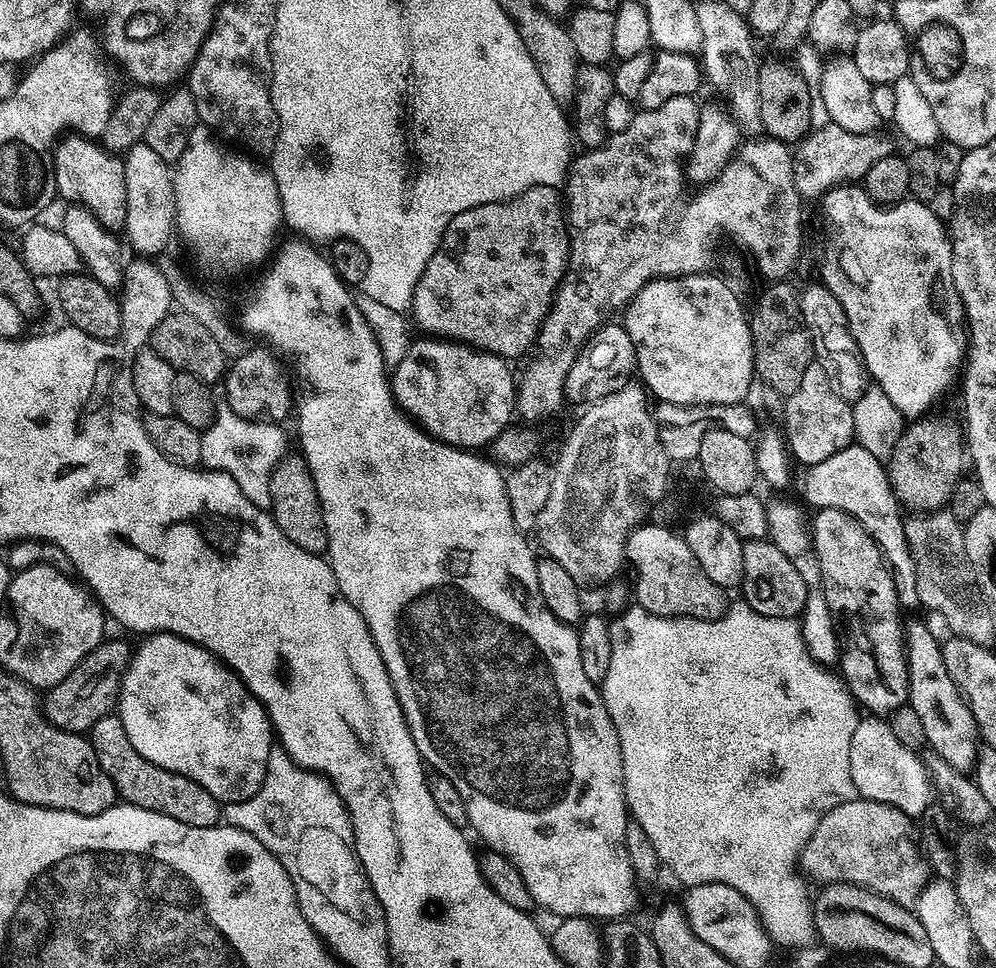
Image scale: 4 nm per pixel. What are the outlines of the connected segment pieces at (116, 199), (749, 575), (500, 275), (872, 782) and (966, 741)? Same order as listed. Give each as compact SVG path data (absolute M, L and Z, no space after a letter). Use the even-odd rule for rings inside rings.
M79 134L67 135L55 147L56 174L62 185L62 196L75 202L98 220L102 227L116 234L126 222L126 178L124 161L119 155L107 152L95 139Z
M768 538L745 540L742 550L744 582L742 585L743 603L750 605L758 614L770 618L799 617L806 606L808 590L802 574L796 569L797 561L791 560Z
M533 184L509 200L495 200L462 210L462 214L452 219L434 258L430 258L412 292L410 316L424 331L421 333L466 344L479 352L502 356L509 362L537 343L537 337L545 327L544 319L549 319L556 293L569 267L566 204L561 193L559 196L556 192L559 191L551 184Z
M861 719L860 725L854 730L850 738L850 778L854 778L857 793L866 800L878 800L883 804L890 804L905 812L909 818L920 818L928 804L933 803L934 784L930 773L924 766L924 761L913 749L902 746L898 738L894 738L894 730L890 730L887 719Z
M909 623L906 628L906 647L908 650L908 698L907 703L918 710L918 718L922 718L922 726L926 729L927 747L937 752L954 770L968 774L975 769L978 755L978 733L974 714L968 708L968 702L960 695L954 678L950 678L950 670L946 670L946 662L942 662L942 644L924 624Z

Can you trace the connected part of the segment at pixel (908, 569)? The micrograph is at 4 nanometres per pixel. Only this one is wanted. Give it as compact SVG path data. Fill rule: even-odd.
M853 442L848 447L838 450L838 454L826 458L826 462L818 462L811 465L805 472L808 473L804 476L804 496L813 504L813 509L840 508L846 514L853 516L876 539L876 545L879 546L880 552L892 573L892 581L896 587L901 609L919 609L921 603L918 596L918 574L916 573L916 563L912 557L912 551L904 533L905 517L903 515L900 516L902 505L892 493L892 487L888 481L888 474L882 460Z

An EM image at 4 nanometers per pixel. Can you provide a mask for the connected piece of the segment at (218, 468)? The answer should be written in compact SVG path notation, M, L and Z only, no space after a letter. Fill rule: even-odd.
M220 410L216 413L216 420L209 428L203 429L202 458L200 464L213 472L224 472L234 482L238 482L238 490L254 502L254 506L265 510L271 509L272 495L270 482L272 472L285 455L284 432L276 424L267 424L264 418L249 418L239 416L231 410Z

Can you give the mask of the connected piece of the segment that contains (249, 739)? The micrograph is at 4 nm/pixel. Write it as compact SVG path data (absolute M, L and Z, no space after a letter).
M157 632L143 637L140 645L135 645L131 653L128 668L124 671L124 681L120 684L120 699L118 701L118 715L122 726L126 730L126 738L130 738L130 746L138 750L146 762L154 762L154 766L162 766L162 770L170 770L174 774L182 774L198 786L210 790L214 798L220 801L221 805L227 806L232 803L246 802L262 786L264 775L267 772L267 762L272 757L274 747L274 729L272 721L268 719L268 712L260 703L258 697L253 696L248 690L247 684L226 664L220 657L209 652L201 644L195 644L184 636L176 636L173 632Z

